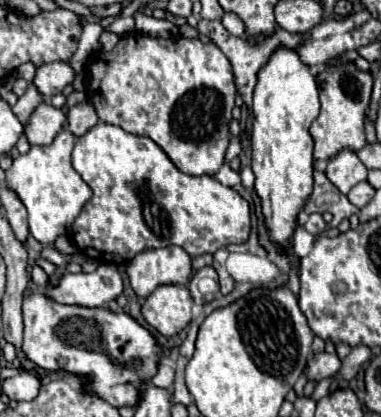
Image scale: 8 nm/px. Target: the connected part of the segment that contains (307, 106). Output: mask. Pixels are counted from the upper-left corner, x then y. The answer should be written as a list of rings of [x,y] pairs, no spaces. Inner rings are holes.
[[[277,49],[259,71],[251,111],[251,169],[255,173],[255,193],[261,199],[269,239],[283,251],[313,189],[313,137],[309,135],[309,127],[319,115],[315,77],[293,49]]]

